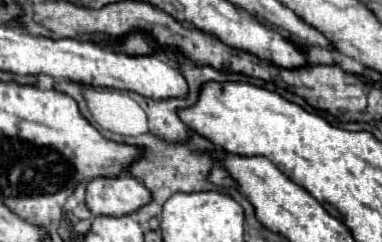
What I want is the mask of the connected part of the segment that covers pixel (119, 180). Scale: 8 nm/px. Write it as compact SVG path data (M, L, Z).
M132 175L126 177L98 177L86 185L86 205L92 215L122 217L138 211L152 201L152 193Z

